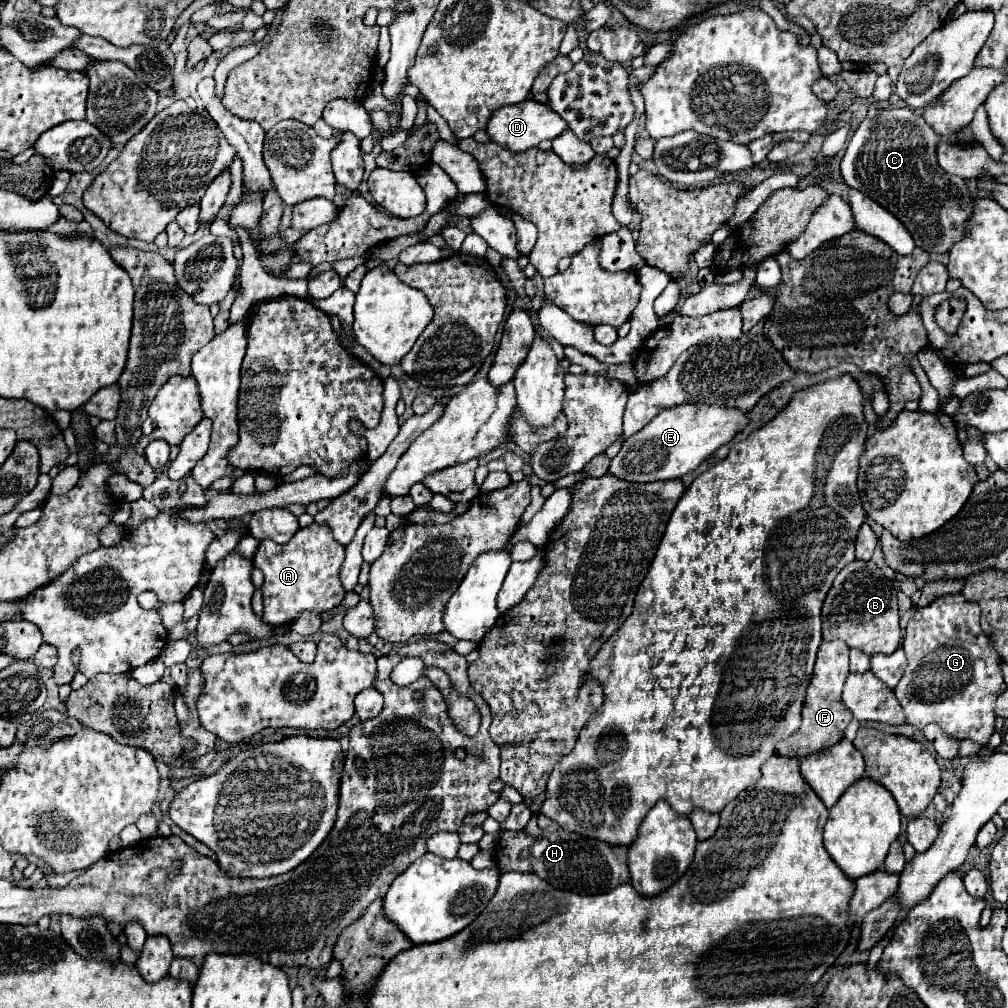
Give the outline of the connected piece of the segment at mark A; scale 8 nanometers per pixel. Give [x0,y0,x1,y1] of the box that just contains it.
[253,524,345,626]

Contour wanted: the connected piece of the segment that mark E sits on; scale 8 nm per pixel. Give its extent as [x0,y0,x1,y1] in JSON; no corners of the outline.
[607,404,747,482]

